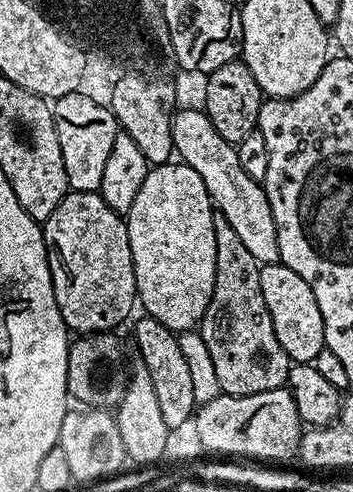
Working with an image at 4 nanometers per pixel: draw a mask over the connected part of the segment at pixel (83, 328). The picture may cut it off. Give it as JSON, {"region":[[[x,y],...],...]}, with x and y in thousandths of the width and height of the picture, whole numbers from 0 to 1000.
{"region":[[[195,388],[173,404],[173,413],[161,413],[150,437],[119,451],[116,463],[150,567],[150,600],[193,671],[212,681],[334,671],[334,661],[388,628],[377,510],[365,502],[365,470],[351,435],[320,429],[320,421],[309,421],[309,413],[297,413],[280,392]]]}

